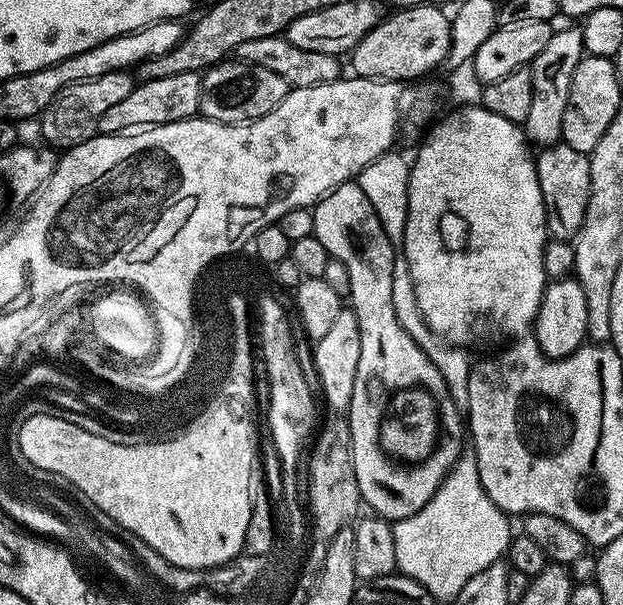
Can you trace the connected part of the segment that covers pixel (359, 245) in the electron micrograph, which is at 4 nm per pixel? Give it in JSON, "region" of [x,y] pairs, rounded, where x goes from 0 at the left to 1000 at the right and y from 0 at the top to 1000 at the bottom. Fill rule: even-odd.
{"region":[[[571,299],[552,301],[507,336],[501,349],[506,364],[502,392],[525,410],[530,426],[543,426],[557,436],[557,456],[563,456],[559,498],[576,529],[576,608],[570,615],[570,648],[563,655],[557,696],[579,828],[615,858],[652,856],[673,846],[673,840],[698,820],[705,800],[711,800],[727,769],[738,760],[750,737],[750,698],[705,608],[698,608],[679,575],[653,555],[647,536],[640,536],[634,522],[634,502],[628,502],[634,408],[621,383],[615,383],[615,370],[608,370],[608,357],[602,357],[602,344],[596,344],[596,331],[589,331],[583,311],[576,311]]]}

